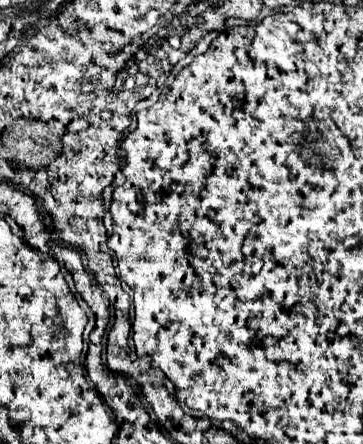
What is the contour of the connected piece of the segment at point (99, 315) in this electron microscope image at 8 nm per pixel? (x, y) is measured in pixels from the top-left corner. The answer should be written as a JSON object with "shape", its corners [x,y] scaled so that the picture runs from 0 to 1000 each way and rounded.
{"shape":[[[212,651],[215,660],[218,655],[226,673],[242,685],[264,716],[262,739],[245,759],[248,770],[275,777],[303,716],[300,687],[284,667],[284,658],[275,653]]]}

